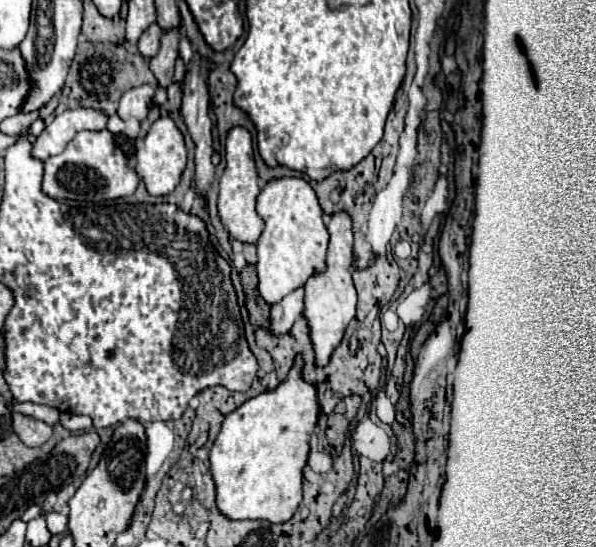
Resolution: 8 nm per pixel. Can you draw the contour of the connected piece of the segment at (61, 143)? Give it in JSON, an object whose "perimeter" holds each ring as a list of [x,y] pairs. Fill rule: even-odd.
{"perimeter":[[[94,108],[64,110],[36,138],[32,154],[36,154],[36,158],[40,158],[40,160],[56,156],[66,148],[66,144],[72,140],[72,136],[76,132],[104,130],[106,122],[108,122],[108,116],[100,110],[94,110]]]}

